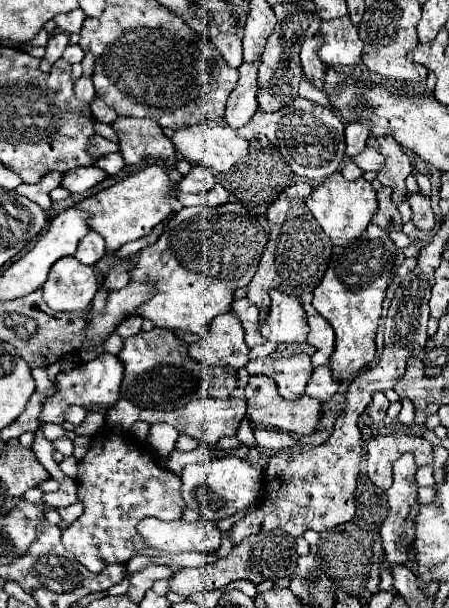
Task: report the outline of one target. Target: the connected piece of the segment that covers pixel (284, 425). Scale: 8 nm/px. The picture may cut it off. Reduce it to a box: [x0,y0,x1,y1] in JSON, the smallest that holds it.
[244,376,324,434]

